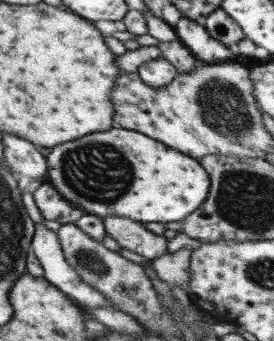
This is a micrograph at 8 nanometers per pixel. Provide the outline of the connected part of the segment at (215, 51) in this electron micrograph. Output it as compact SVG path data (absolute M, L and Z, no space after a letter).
M181 16L173 26L173 31L181 44L205 64L220 64L238 58L227 46L214 40L196 21Z

